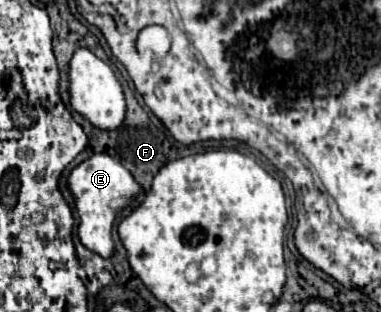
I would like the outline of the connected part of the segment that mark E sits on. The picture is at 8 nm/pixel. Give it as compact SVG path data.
M91 155L89 159L85 159L81 165L77 165L71 175L69 175L69 189L75 197L75 205L77 205L77 213L81 217L79 223L79 239L81 243L109 259L115 251L115 243L113 243L113 223L115 217L131 203L131 199L141 191L141 185L135 181L135 177L129 173L129 169L125 169L119 161L115 161L109 155Z

